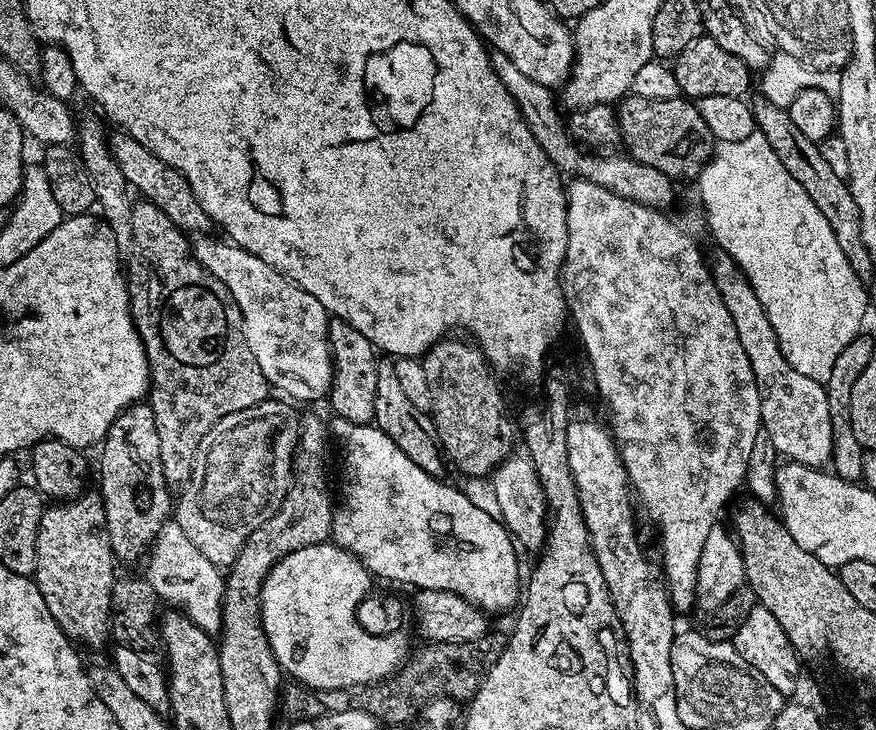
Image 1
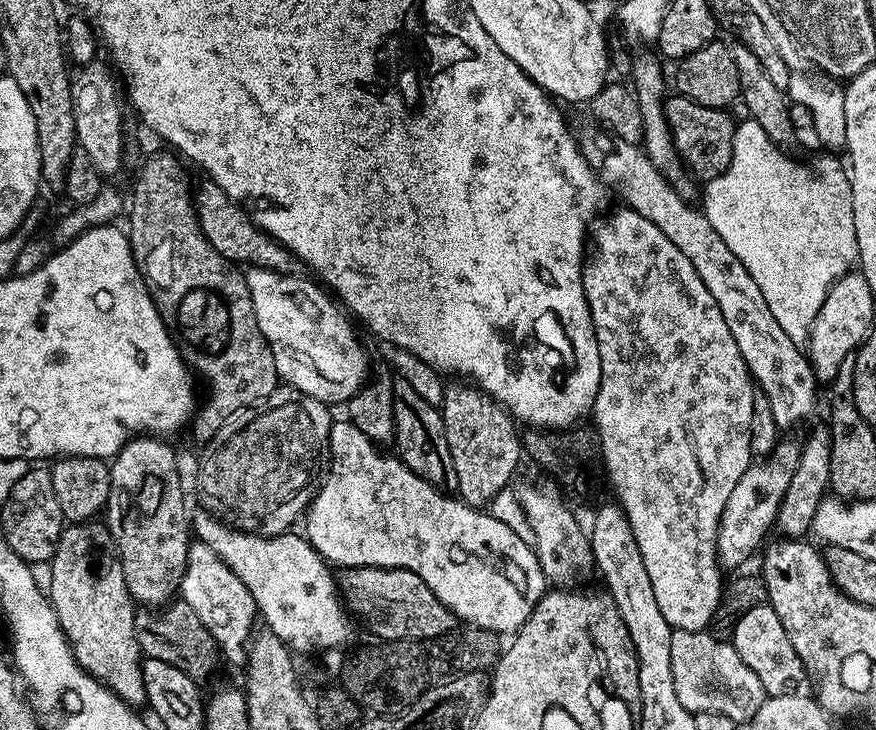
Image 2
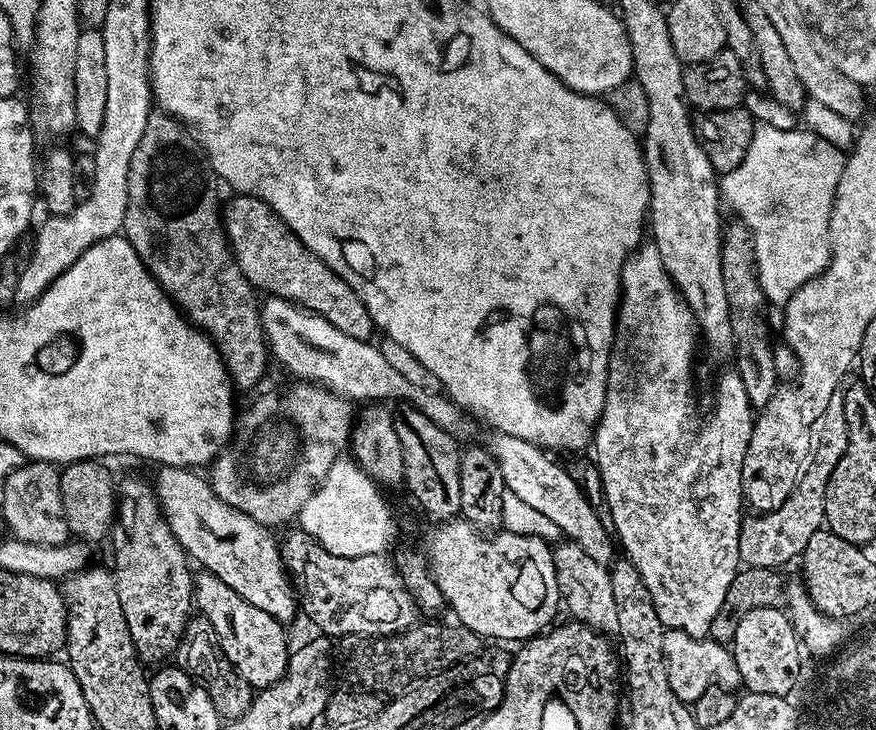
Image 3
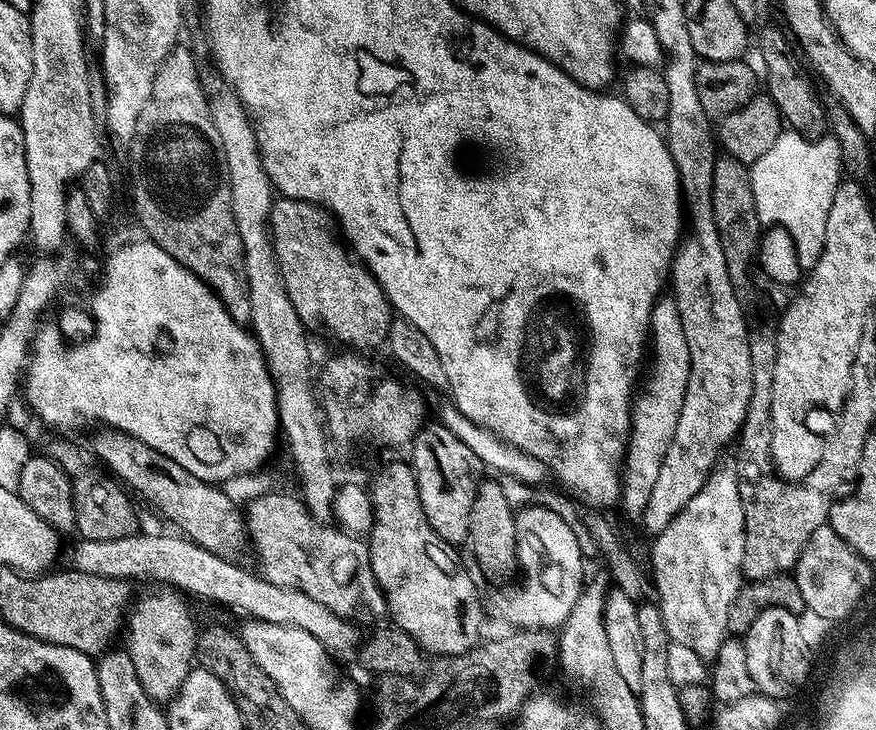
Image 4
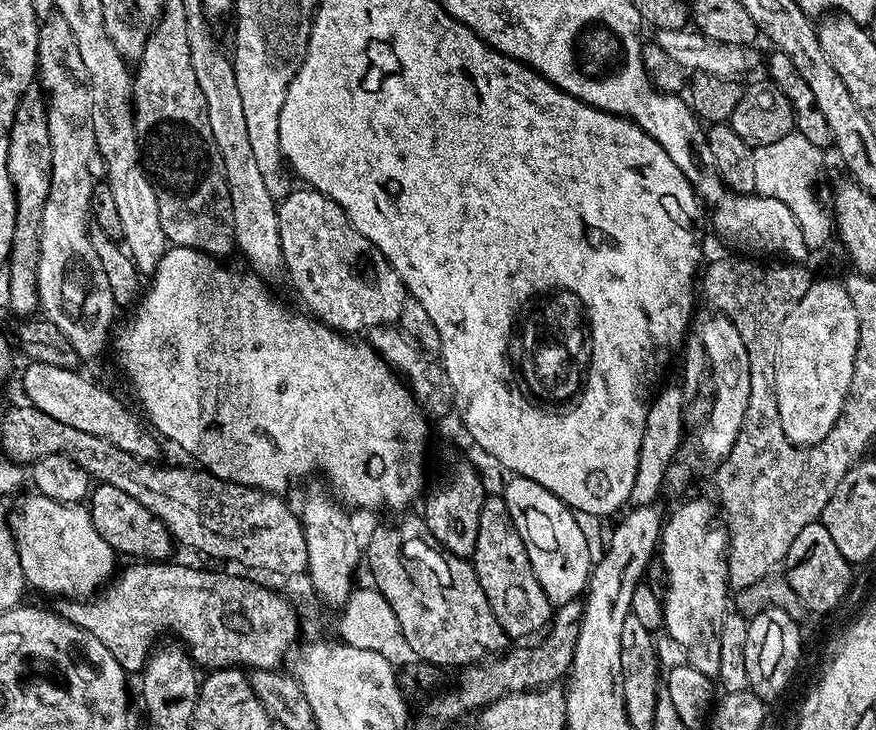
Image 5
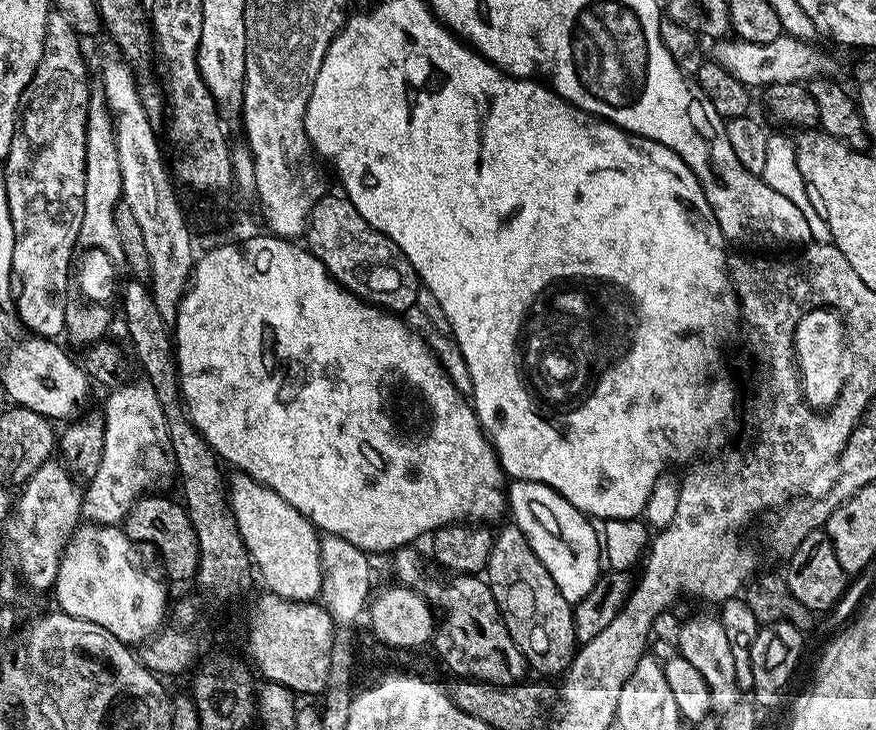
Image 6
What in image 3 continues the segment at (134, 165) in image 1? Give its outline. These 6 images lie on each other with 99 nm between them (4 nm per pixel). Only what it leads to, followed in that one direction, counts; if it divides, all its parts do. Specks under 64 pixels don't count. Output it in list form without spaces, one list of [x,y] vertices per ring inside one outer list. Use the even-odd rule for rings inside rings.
[[[236,194],[231,198],[233,200],[229,204],[227,201],[222,208],[224,232],[242,274],[246,274],[253,288],[269,297],[308,308],[333,323],[342,333],[367,341],[374,332],[374,325],[360,293],[322,263],[267,202],[247,194]]]

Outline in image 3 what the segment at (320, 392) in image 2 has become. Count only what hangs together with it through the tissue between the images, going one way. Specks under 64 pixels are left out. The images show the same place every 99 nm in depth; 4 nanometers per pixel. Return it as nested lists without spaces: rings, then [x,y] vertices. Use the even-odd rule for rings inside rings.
[[[267,297],[261,305],[261,320],[271,353],[298,376],[297,379],[318,383],[356,402],[400,400],[396,402],[408,403],[422,411],[435,425],[451,433],[456,430],[456,424],[466,418],[463,409],[457,407],[445,393],[434,392],[424,387],[426,385],[406,378],[386,360],[379,345],[351,338],[308,308],[292,301]]]

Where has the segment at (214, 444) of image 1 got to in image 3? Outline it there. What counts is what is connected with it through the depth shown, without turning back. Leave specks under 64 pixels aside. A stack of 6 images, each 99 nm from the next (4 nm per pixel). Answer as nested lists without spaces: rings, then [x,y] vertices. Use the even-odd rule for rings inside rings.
[[[318,383],[295,384],[293,392],[268,392],[258,397],[248,413],[243,413],[234,442],[210,465],[212,489],[265,526],[299,517],[334,462],[345,455],[354,431],[351,399]]]

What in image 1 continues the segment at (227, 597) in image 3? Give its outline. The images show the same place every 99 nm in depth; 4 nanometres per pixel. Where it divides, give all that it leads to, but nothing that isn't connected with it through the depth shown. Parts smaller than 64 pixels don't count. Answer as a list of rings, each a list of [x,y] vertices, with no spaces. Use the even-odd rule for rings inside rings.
[[[175,522],[164,525],[164,529],[156,536],[146,557],[146,579],[150,586],[154,586],[156,595],[161,601],[170,603],[179,611],[190,617],[200,629],[209,634],[221,631],[224,623],[224,582],[225,573],[217,568],[198,546],[190,540],[182,530],[182,526]]]

